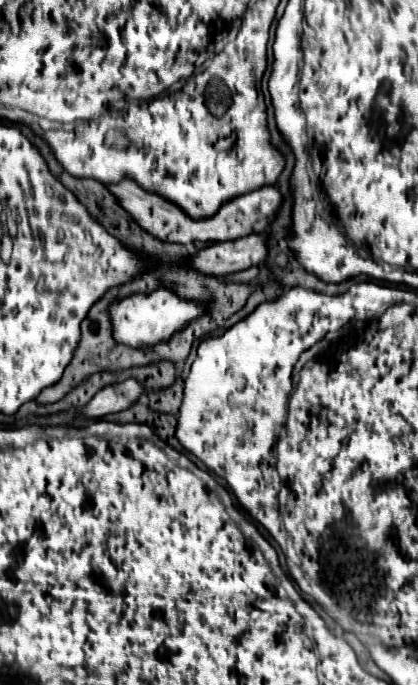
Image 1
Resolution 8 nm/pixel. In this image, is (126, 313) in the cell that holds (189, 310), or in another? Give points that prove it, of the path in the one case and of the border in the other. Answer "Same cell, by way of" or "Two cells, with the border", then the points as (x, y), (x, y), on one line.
Same cell, by way of (157, 314)

